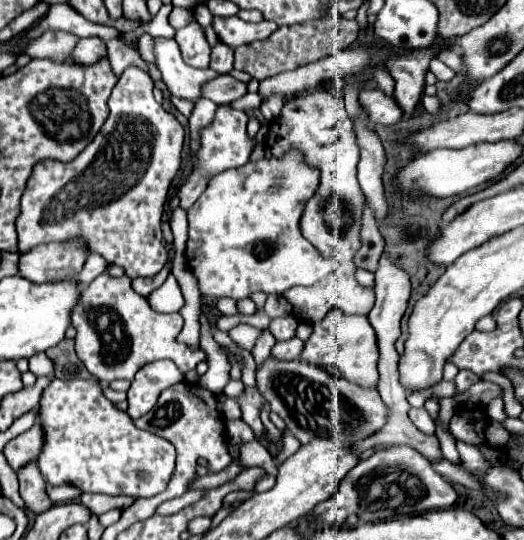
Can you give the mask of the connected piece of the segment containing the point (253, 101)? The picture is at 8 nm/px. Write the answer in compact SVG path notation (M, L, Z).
M247 93L242 98L235 100L228 104L231 108L242 110L242 111L249 111L253 109L259 108L262 104L262 97L257 93Z

